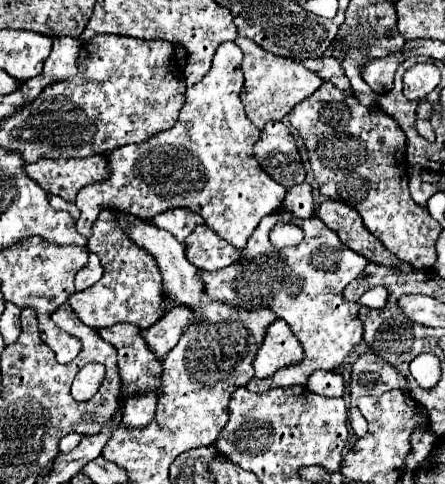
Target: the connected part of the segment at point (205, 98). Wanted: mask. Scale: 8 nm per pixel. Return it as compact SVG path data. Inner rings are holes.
M222 43L222 47L218 47L214 55L208 75L194 87L188 87L186 103L172 129L156 133L152 135L152 139L144 143L120 147L110 153L108 157L110 177L104 183L94 183L84 187L76 197L76 207L80 209L80 219L76 221L76 229L80 235L84 235L86 239L88 235L92 235L92 223L96 221L102 207L114 207L142 219L152 219L158 213L168 211L172 207L186 207L202 215L204 223L214 233L218 233L224 241L228 241L238 249L246 247L260 219L282 205L286 197L286 189L278 185L274 179L270 179L256 163L256 157L252 155L252 147L258 139L256 135L258 129L246 117L240 101L240 89L244 83L240 63L242 63L240 47L236 43Z

